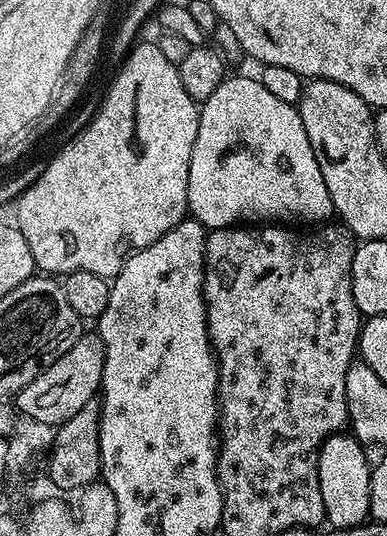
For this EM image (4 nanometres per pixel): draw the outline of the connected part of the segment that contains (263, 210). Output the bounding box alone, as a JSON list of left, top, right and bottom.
[187,77,335,231]

